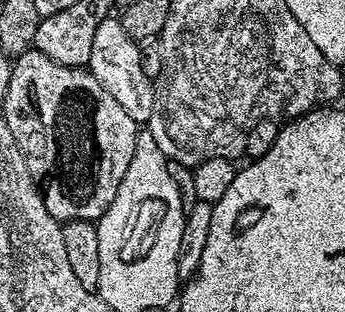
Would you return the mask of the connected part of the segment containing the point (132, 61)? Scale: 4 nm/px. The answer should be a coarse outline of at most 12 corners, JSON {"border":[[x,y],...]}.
{"border":[[102,18],[87,70],[139,126],[159,104],[138,41]]}

